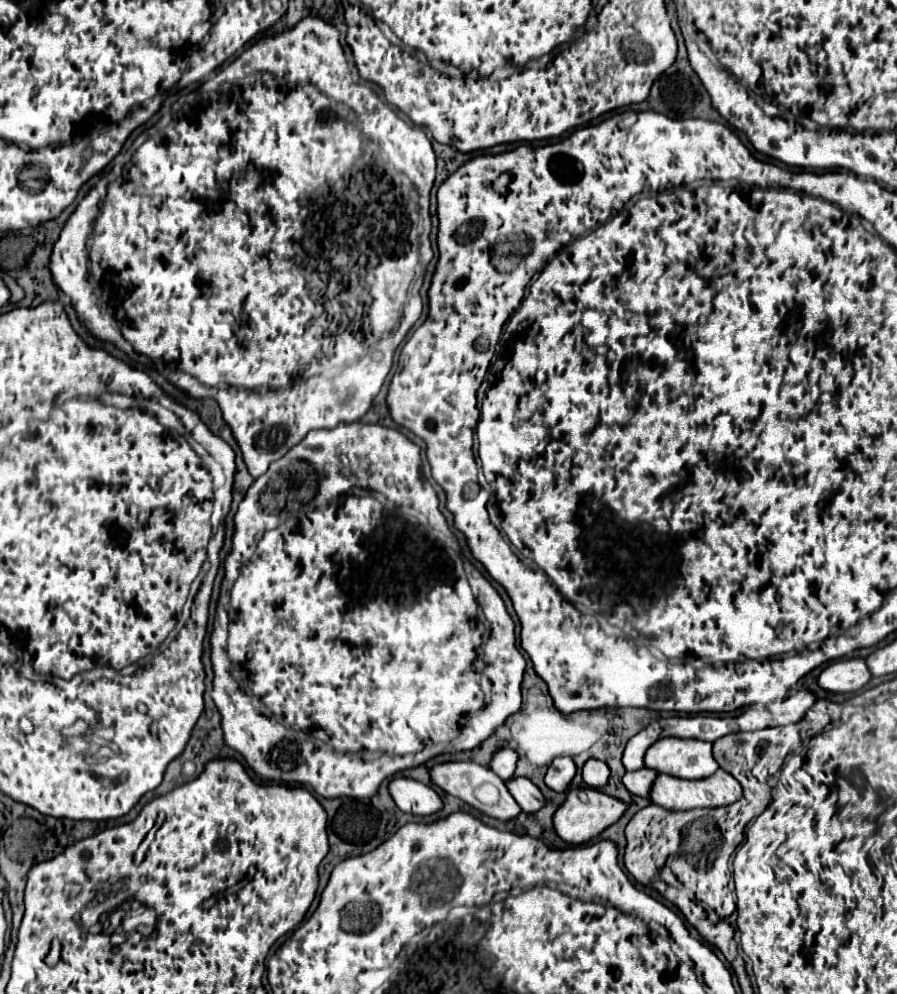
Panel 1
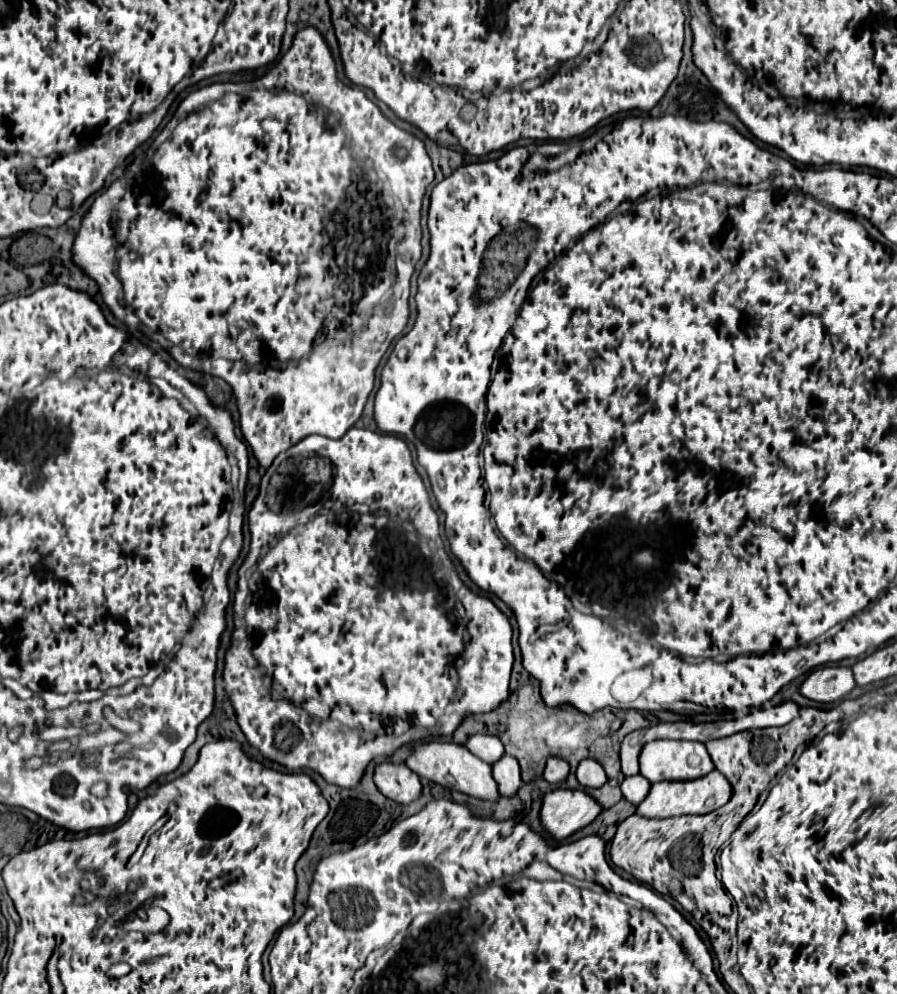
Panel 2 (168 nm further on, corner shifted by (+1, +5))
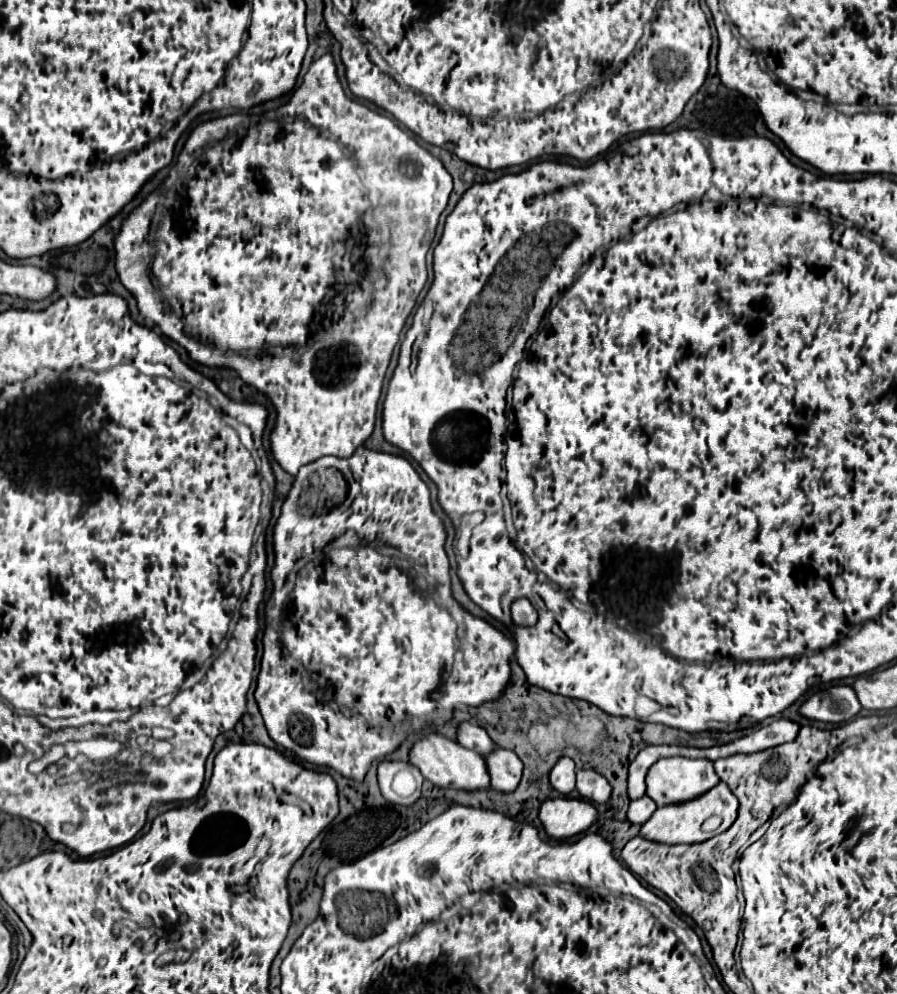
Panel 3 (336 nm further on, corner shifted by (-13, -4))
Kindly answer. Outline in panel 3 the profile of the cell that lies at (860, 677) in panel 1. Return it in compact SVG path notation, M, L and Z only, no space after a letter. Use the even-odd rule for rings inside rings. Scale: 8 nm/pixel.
M837 684L825 692L815 692L809 700L803 702L799 712L811 720L821 720L829 724L847 722L857 716L861 710L859 698L853 692L853 686Z

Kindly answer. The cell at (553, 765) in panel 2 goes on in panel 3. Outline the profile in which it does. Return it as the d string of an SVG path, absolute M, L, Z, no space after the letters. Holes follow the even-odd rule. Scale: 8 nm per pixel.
M561 758L551 770L549 780L557 792L569 794L575 788L575 762L571 758Z

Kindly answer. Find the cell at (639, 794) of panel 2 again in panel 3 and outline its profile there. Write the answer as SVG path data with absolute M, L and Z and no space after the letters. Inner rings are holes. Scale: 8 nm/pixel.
M641 796L639 800L633 800L629 804L629 812L627 812L627 818L633 822L633 824L643 824L649 820L649 816L657 810L657 804L649 798L649 796Z

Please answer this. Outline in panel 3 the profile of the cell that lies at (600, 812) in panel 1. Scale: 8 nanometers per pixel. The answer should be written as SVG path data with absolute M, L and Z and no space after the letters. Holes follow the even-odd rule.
M553 798L545 800L539 810L539 820L545 832L555 840L567 840L583 834L597 822L597 808L585 800Z

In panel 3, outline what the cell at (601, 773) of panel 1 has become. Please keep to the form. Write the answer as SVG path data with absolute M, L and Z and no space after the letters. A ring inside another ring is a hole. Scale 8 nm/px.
M579 770L577 772L577 790L585 800L607 802L611 796L611 784L605 776L595 770Z

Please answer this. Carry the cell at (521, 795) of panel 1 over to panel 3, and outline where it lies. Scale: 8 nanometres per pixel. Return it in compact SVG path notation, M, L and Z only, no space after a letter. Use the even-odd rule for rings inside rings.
M495 750L487 758L487 768L491 774L491 786L499 792L513 792L523 776L523 762L511 750Z

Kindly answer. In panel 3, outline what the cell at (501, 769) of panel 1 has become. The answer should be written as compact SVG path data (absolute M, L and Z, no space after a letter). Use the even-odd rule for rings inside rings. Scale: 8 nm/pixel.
M469 722L459 726L459 744L477 752L483 758L497 748L497 744L489 738L489 734L481 726L473 726Z

